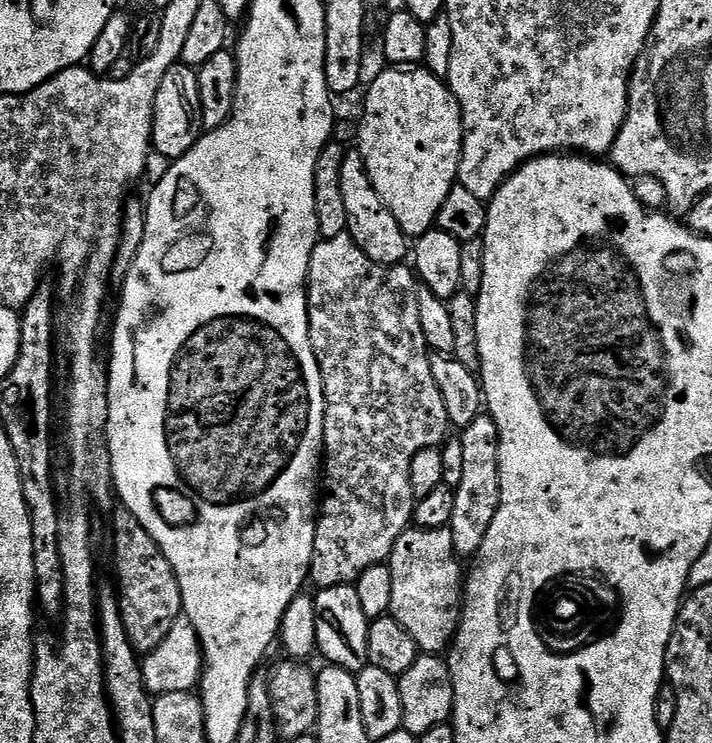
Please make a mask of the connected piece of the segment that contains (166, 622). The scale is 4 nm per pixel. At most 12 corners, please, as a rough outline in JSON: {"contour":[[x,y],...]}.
{"contour":[[120,506],[112,548],[126,634],[162,645],[184,603],[150,534]]}

